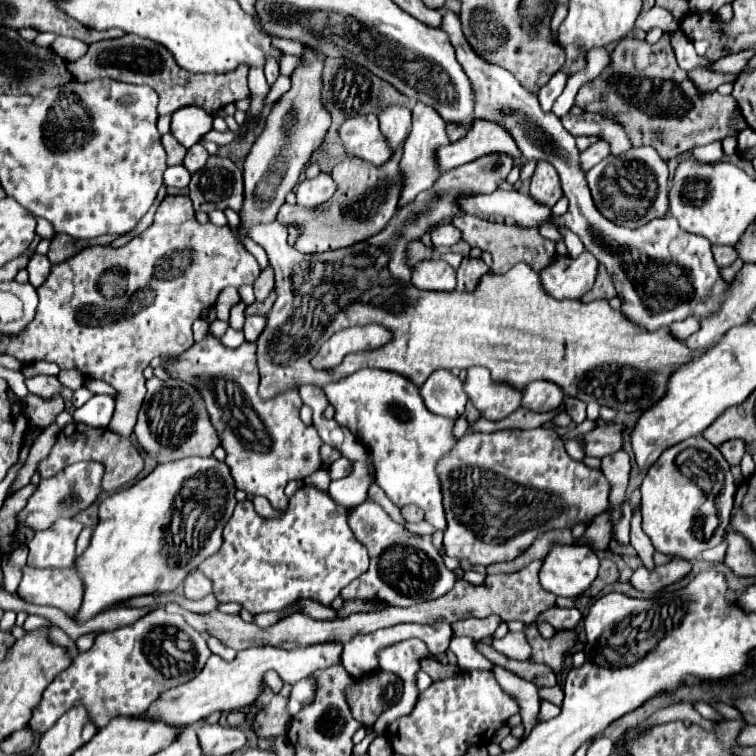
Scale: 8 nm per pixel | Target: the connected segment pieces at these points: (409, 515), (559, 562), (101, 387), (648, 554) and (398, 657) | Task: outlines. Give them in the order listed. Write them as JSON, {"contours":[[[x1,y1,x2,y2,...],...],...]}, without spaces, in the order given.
{"contours":[[[414,504,402,506,400,512,402,512,402,516,404,516,408,522,420,522,420,520,424,520,424,518,422,518,422,510,418,510]],[[552,546,540,570,540,584,564,598,584,594,598,574,598,556,588,546]],[[86,377,84,386,86,386,86,388,88,388,91,392,94,392,94,394,110,394,114,397,117,395,116,390,111,385,102,380]],[[634,508,632,520,630,520,630,544,636,550,636,554,640,556,640,560,644,562,644,566,646,568,654,568,654,562,652,562,654,548,650,546,650,540,646,540,646,534,642,534,642,528,640,528,640,510,638,508]],[[410,638,398,642,394,646,382,648,380,668,396,674,404,682,404,693,394,706,387,708,374,723,373,729,379,734,385,734,388,726,401,716,408,715,418,697,416,674,420,670,420,662,432,658,426,644,418,638]]]}

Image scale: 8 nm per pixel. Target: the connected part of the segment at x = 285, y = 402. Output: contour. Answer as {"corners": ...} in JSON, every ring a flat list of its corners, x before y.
{"corners":[[210,332,204,340,194,342,190,350,178,356,164,354,162,360,166,360,162,368,170,378,190,382,200,392,210,422,218,432,220,446,226,450,224,462,230,466,236,488,250,496,266,496,272,508,286,510,288,498,284,496,284,486,290,480,310,476,322,466,322,440,316,428,306,426,298,416,302,406,298,390,286,390,270,400,262,400,258,396,260,374,256,364,256,344,244,342,240,348,230,350]]}

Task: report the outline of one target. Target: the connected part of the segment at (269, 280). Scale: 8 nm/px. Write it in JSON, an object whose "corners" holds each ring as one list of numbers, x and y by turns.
{"corners":[[268,266,268,268,264,268,260,272,260,276,254,282,254,296,256,296,256,300,266,300,268,294,272,292,272,288,274,288,274,270]]}

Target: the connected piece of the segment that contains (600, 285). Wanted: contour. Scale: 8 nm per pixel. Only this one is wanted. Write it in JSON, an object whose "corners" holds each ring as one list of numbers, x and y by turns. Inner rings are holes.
{"corners":[[600,264,600,266,598,266,598,276,596,276,596,282,594,282,592,290,590,290,590,292,586,292,586,294,582,296,582,300,584,300,584,302,598,300,598,298,602,298,602,300,610,300,610,298,614,298,614,296,616,296,614,282,612,282,610,274,606,272,606,268]]}

